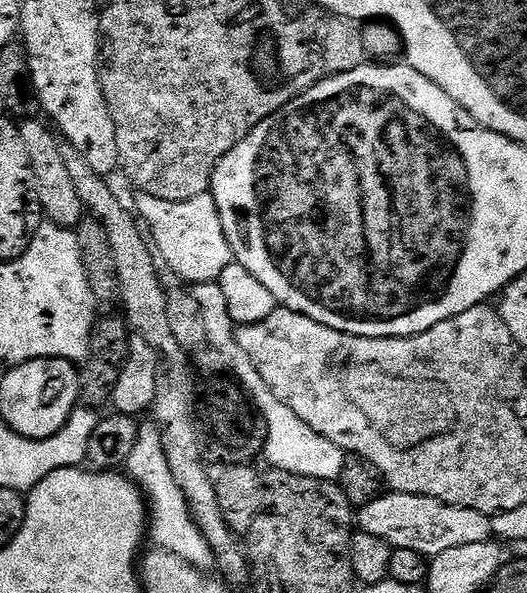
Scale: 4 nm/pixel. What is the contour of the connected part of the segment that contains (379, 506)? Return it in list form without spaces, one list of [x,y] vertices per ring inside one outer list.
[[[387,492],[369,504],[359,508],[359,528],[368,534],[382,538],[392,548],[412,549],[427,559],[451,548],[475,546],[491,538],[491,518],[470,508],[454,508],[428,496]]]

